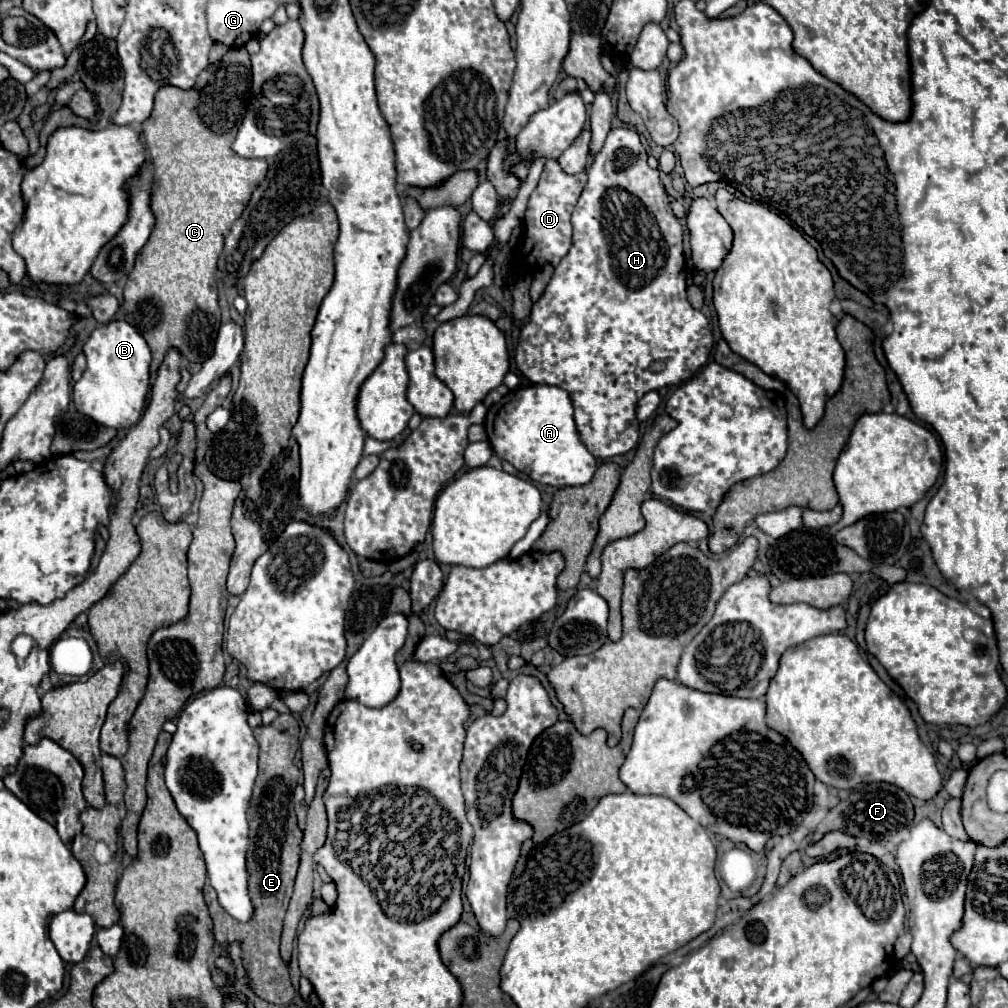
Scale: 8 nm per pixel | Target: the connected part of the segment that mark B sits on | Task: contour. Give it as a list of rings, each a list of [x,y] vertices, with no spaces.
[[[112,320],[96,328],[82,350],[86,356],[86,370],[72,388],[76,410],[108,428],[124,430],[134,426],[144,412],[148,396],[150,350],[146,340],[126,320]]]

